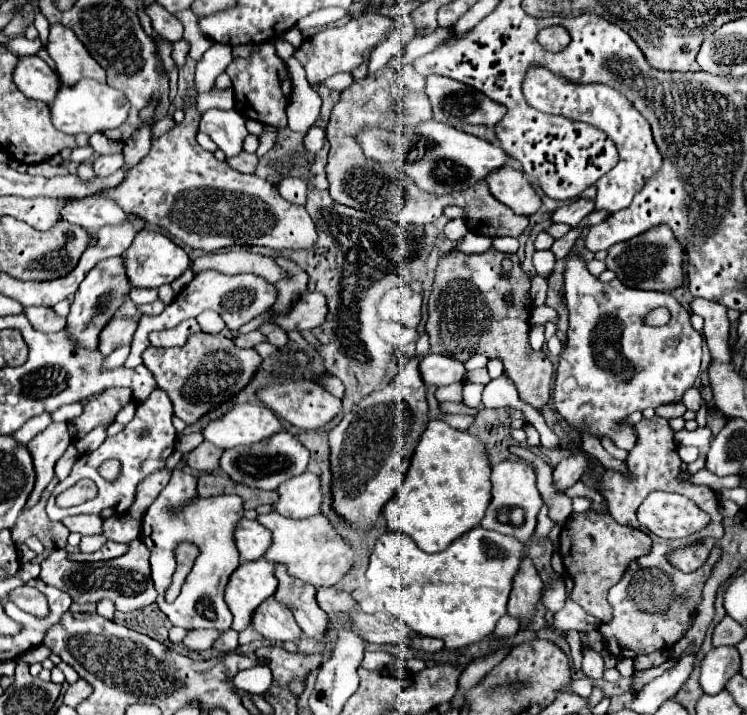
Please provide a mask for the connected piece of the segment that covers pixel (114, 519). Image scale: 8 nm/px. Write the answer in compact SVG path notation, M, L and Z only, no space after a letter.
M123 514L123 516L111 516L103 522L103 534L107 540L119 542L119 544L129 544L141 534L141 522L137 524L135 518Z

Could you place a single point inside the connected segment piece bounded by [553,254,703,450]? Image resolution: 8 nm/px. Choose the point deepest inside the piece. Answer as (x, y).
(605, 318)

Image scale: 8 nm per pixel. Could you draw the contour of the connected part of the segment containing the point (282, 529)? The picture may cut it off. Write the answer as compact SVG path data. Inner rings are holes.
M269 512L265 516L257 516L257 522L263 524L273 534L273 542L267 548L263 558L269 560L271 564L285 564L287 572L291 576L295 576L307 584L313 584L315 588L335 586L357 561L351 546L333 532L329 520L321 514L309 516L303 520L293 520L293 518L281 516L277 512Z

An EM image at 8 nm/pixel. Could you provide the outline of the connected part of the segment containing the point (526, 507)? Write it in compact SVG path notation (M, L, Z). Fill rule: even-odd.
M505 460L505 462L499 462L493 466L491 484L493 484L493 490L491 490L493 498L491 498L491 504L487 506L487 512L485 512L485 518L481 520L481 526L487 530L501 532L505 536L517 538L525 548L529 548L533 532L535 532L535 524L537 524L537 514L539 514L539 508L543 506L543 500L539 496L537 486L535 486L535 470L531 468L531 464L525 464L523 460ZM511 508L523 510L525 520L521 526L509 524Z

